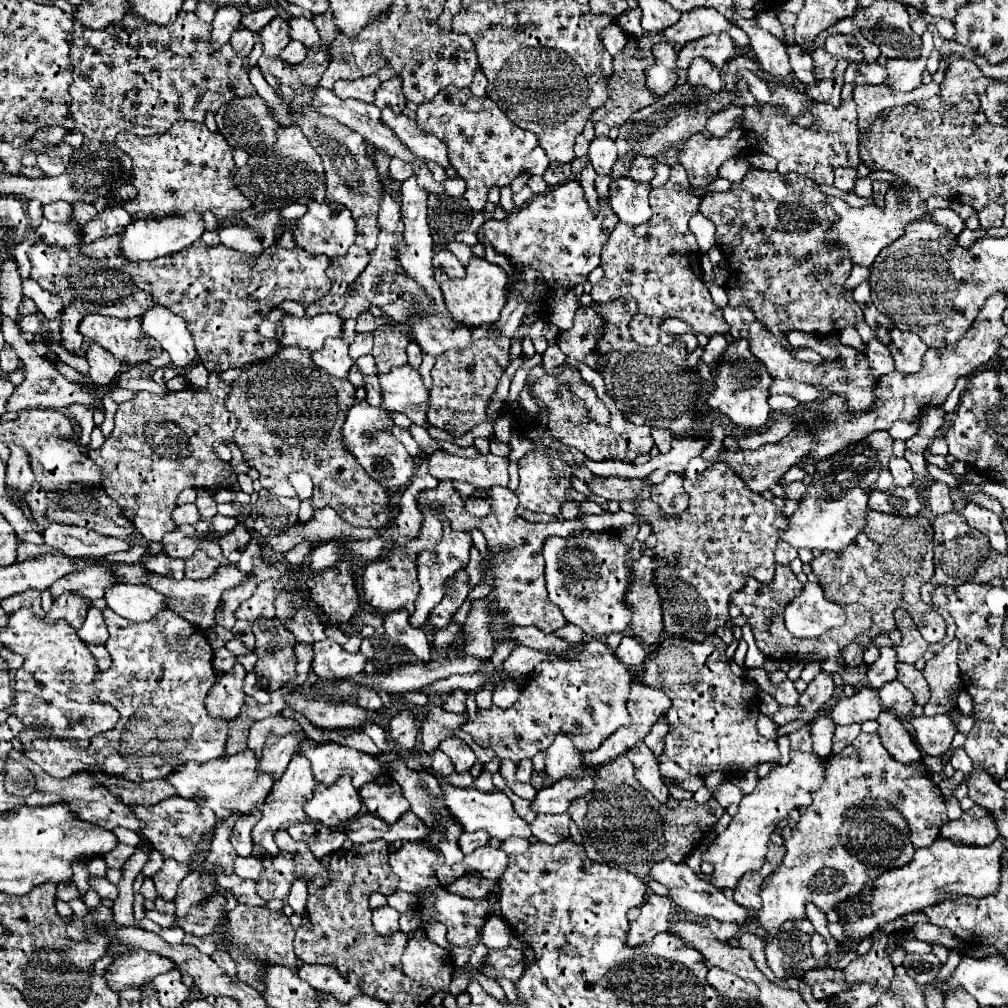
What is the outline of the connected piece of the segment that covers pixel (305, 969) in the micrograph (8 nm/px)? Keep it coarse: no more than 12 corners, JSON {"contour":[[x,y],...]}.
{"contour":[[302,965],[298,977],[342,1003],[362,993],[334,967]]}

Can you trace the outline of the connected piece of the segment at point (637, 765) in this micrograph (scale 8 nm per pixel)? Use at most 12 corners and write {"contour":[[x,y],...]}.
{"contour":[[638,743],[626,757],[636,777],[660,803],[668,789],[660,781],[658,761],[652,751]]}

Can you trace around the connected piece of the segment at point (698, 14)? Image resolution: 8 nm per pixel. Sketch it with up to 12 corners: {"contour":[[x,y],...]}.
{"contour":[[716,9],[682,13],[660,33],[672,45],[722,31],[736,45],[748,35]]}

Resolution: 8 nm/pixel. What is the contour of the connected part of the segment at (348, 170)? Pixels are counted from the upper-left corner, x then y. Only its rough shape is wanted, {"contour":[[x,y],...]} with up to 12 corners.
{"contour":[[308,105],[304,131],[326,169],[326,203],[354,221],[378,215],[384,193],[362,135]]}

